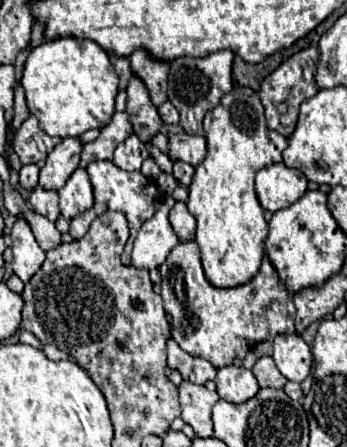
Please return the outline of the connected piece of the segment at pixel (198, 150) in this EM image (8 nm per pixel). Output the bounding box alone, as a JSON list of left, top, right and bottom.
[169,134,207,166]

